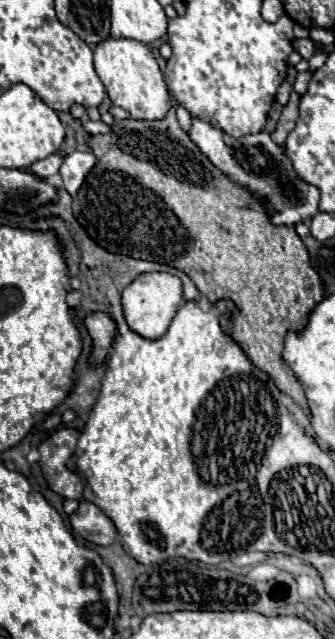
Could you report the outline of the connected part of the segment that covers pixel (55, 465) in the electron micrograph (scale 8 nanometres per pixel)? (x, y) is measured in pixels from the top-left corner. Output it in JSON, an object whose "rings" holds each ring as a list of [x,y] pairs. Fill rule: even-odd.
{"rings":[[[59,429],[53,433],[45,443],[39,445],[39,465],[43,471],[43,477],[47,479],[49,487],[59,493],[65,499],[77,499],[81,501],[81,489],[83,483],[79,475],[67,469],[67,461],[75,453],[79,439],[79,431],[75,429]]]}

